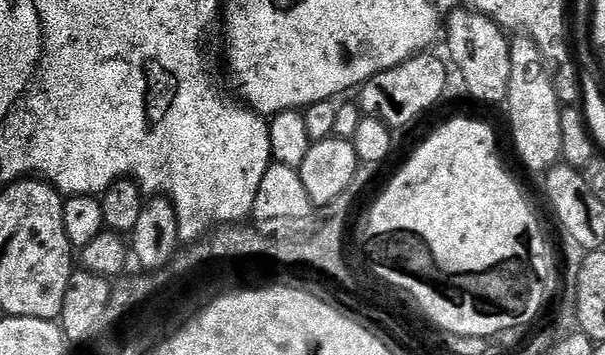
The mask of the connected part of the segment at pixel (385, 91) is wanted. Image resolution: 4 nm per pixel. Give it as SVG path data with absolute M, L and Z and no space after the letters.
M434 53L413 55L407 61L371 77L360 88L359 106L362 116L381 119L390 129L405 127L413 123L424 111L429 111L445 95L445 86L449 83L449 71L446 60Z

